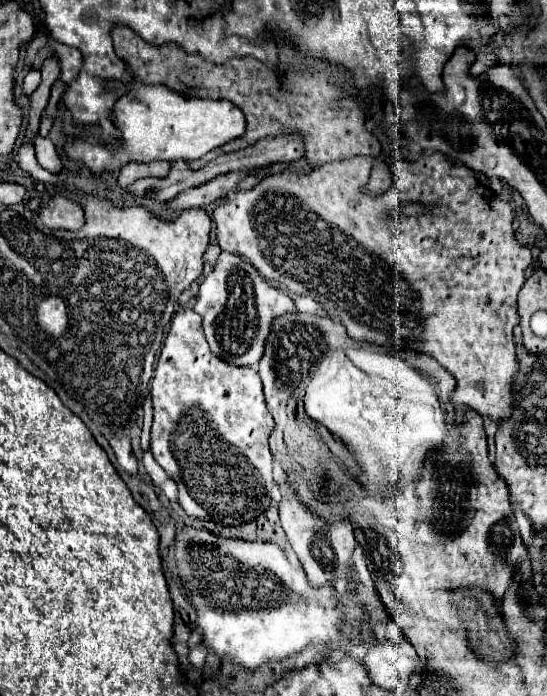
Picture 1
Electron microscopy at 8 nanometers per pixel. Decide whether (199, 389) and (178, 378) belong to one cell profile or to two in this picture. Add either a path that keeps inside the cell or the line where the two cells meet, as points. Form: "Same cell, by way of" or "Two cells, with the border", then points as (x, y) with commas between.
Same cell, by way of (189, 383)

